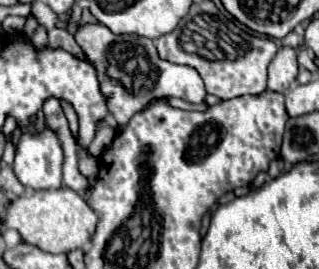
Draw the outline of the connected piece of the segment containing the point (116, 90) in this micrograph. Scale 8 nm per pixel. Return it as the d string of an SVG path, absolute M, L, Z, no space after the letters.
M81 25L75 33L79 47L87 59L95 65L103 93L111 97L107 107L111 109L113 123L127 125L129 119L141 111L153 97L179 97L193 105L205 103L207 91L199 73L187 65L171 65L155 53L155 43L145 37L115 37L105 25Z

